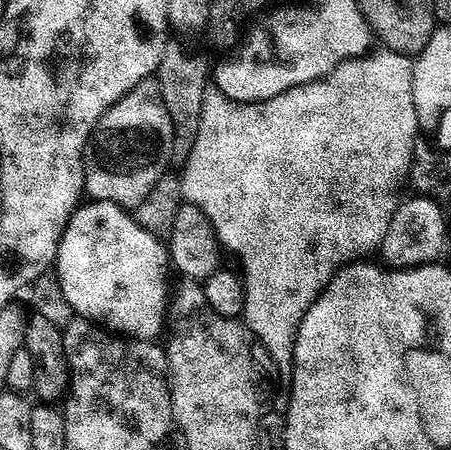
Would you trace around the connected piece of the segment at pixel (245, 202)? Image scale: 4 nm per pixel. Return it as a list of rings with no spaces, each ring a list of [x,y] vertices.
[[[376,51],[370,52],[368,55],[363,57],[354,58],[351,61],[344,61],[339,63],[335,68],[331,70],[326,77],[320,77],[315,79],[311,83],[303,83],[302,85],[296,85],[291,87],[287,91],[283,91],[279,95],[275,95],[271,99],[266,101],[232,101],[224,97],[222,93],[216,91],[206,92],[205,98],[202,103],[202,114],[199,115],[198,131],[194,135],[193,143],[189,146],[187,150],[187,156],[189,158],[185,161],[185,170],[180,170],[179,176],[181,178],[181,196],[186,202],[195,207],[199,207],[199,211],[203,211],[203,215],[207,215],[207,219],[211,223],[211,227],[215,231],[218,242],[226,250],[229,249],[234,253],[235,256],[241,260],[241,269],[239,268],[240,276],[243,278],[245,283],[245,312],[243,314],[244,324],[247,326],[248,332],[253,333],[257,336],[257,341],[259,344],[265,348],[265,353],[269,356],[269,361],[273,364],[273,369],[277,372],[277,385],[281,389],[277,389],[273,393],[273,405],[271,405],[272,412],[284,414],[289,406],[289,384],[293,378],[293,352],[295,351],[295,335],[297,334],[297,328],[303,315],[305,314],[305,308],[312,303],[317,294],[325,288],[325,284],[333,278],[333,274],[341,268],[342,265],[356,260],[364,258],[366,255],[378,248],[383,239],[383,235],[387,235],[387,227],[391,223],[391,215],[395,215],[398,205],[401,204],[403,200],[403,192],[401,193],[401,184],[406,184],[409,169],[413,166],[413,144],[419,139],[419,126],[417,123],[417,112],[415,111],[415,95],[413,94],[413,63],[414,58],[408,53],[395,53],[392,51],[380,51],[381,53],[376,53]]]

